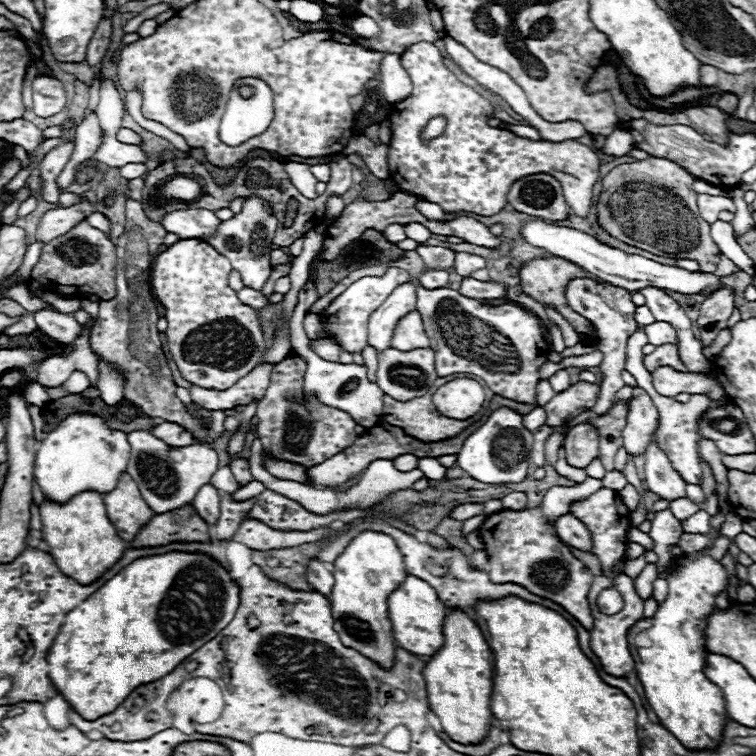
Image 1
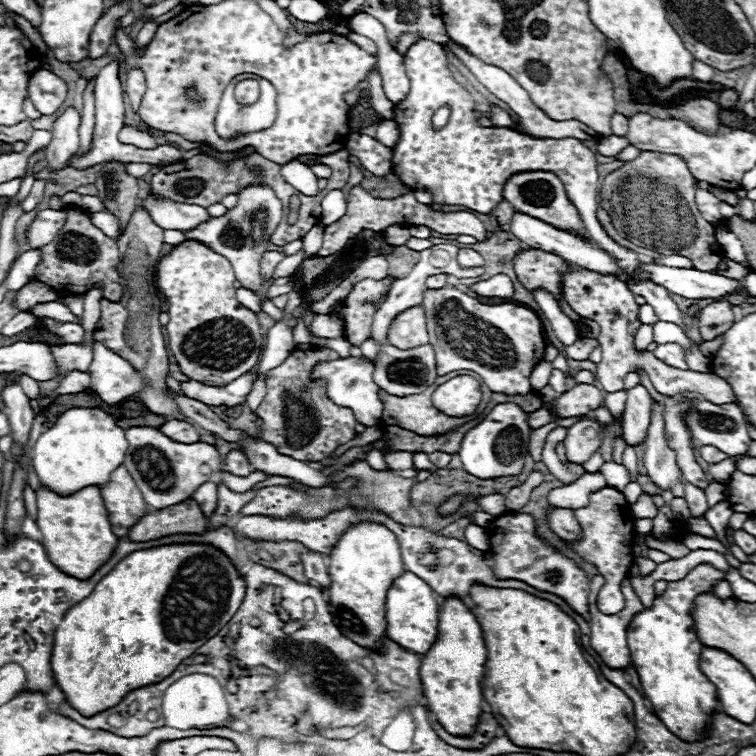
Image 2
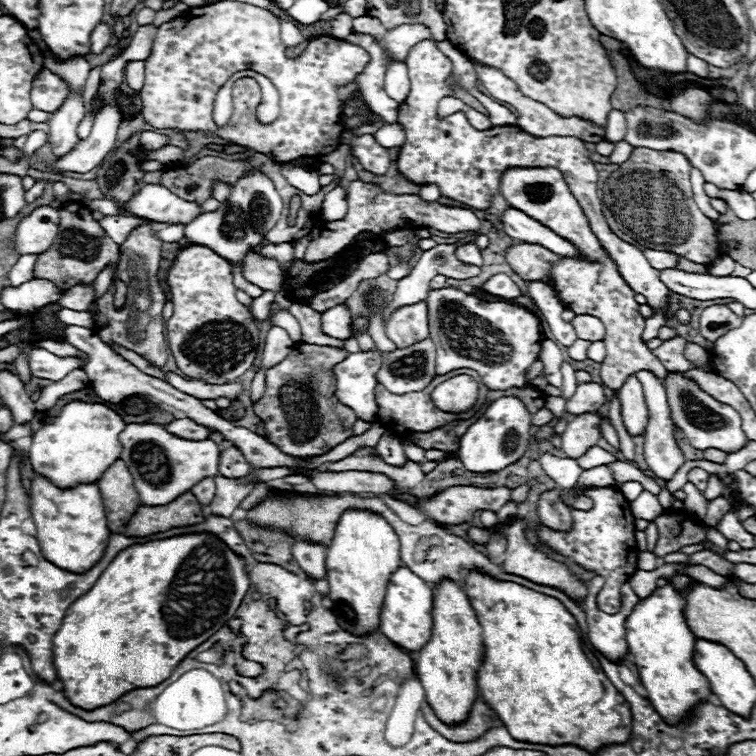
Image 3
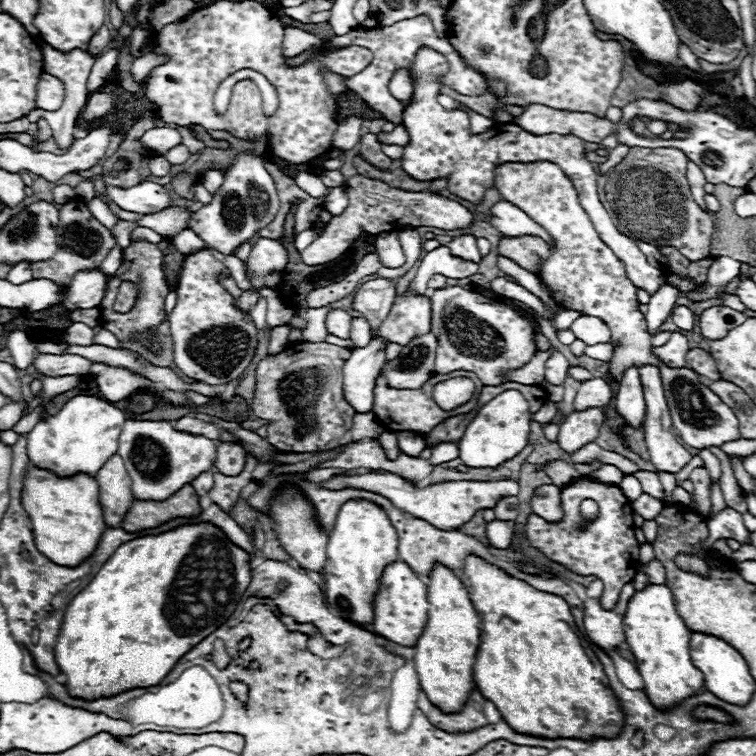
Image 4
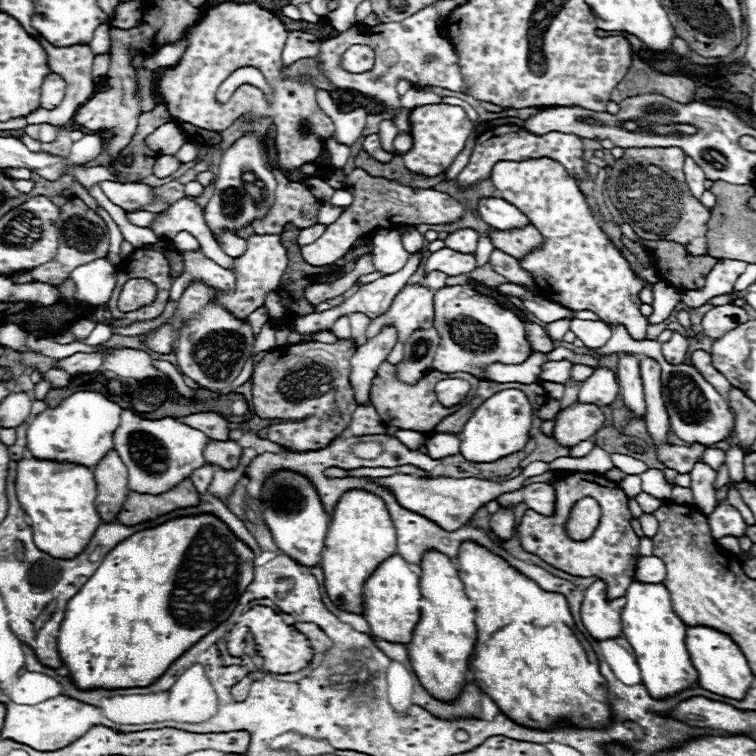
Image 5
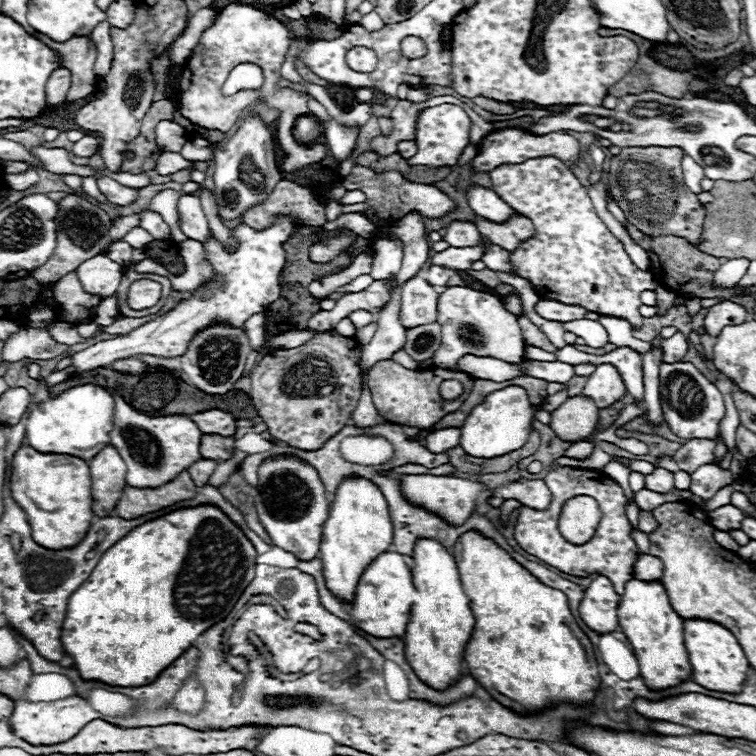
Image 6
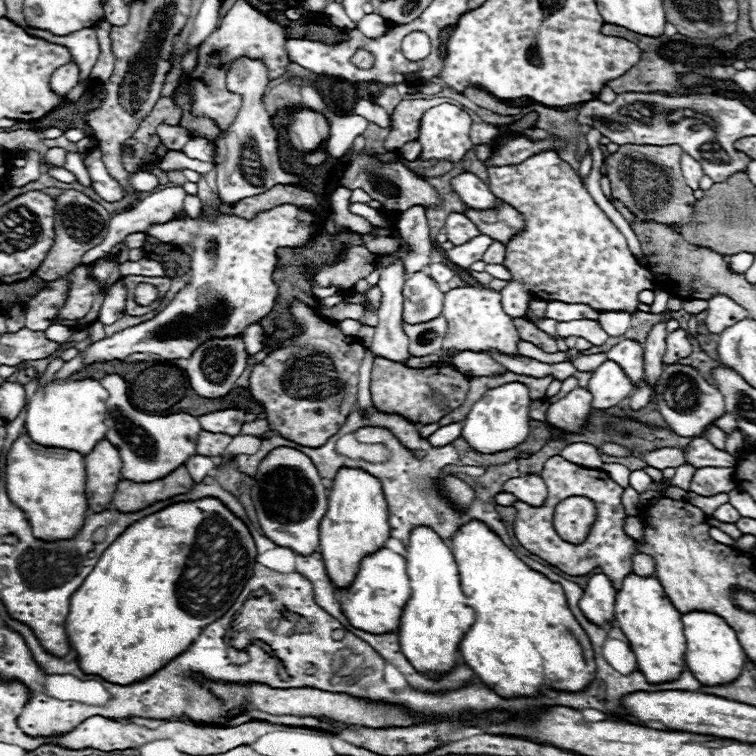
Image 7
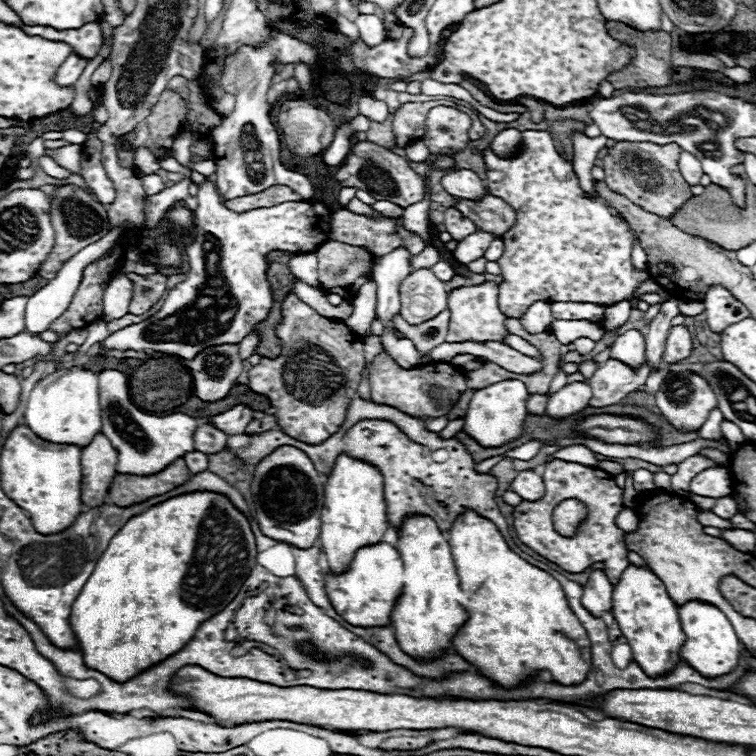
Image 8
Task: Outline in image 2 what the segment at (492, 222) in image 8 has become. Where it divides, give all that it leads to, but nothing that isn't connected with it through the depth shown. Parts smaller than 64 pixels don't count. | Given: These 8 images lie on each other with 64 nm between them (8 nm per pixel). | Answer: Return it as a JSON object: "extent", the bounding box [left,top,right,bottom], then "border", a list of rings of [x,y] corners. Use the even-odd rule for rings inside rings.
{"extent":[512,248,580,324],"border":[[[530,248],[530,250],[522,252],[520,256],[516,256],[512,262],[514,262],[514,270],[516,270],[518,280],[522,282],[522,286],[526,290],[530,290],[530,292],[548,290],[556,298],[556,302],[560,304],[562,312],[574,324],[580,322],[580,316],[574,310],[570,310],[568,302],[562,296],[562,276],[570,268],[570,264],[566,260],[562,260],[556,254]]]}

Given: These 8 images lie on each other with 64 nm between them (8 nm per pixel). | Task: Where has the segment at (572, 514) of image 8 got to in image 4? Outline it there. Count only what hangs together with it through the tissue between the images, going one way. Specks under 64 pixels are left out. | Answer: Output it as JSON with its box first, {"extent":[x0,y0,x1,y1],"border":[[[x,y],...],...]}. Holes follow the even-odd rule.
{"extent":[580,500,598,522],"border":[[[582,500],[580,504],[580,512],[583,516],[584,522],[589,522],[598,514],[598,506],[594,500]]]}

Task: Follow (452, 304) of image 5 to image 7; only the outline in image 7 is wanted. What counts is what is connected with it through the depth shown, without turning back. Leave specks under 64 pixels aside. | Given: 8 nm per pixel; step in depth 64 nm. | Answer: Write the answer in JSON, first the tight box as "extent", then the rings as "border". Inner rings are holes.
{"extent":[442,286,518,356],"border":[[[462,286],[462,288],[452,288],[444,292],[442,300],[442,316],[446,320],[446,336],[442,350],[460,354],[460,352],[500,352],[506,356],[518,356],[518,330],[512,324],[512,316],[508,316],[502,310],[500,304],[500,294],[490,290],[490,288],[472,288],[472,286]]]}

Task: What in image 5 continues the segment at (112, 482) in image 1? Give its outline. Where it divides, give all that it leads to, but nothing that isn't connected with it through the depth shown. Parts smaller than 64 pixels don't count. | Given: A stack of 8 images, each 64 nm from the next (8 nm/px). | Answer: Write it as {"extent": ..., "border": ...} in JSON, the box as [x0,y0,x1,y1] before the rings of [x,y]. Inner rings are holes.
{"extent":[28,392,122,468],"border":[[[74,392],[60,406],[46,408],[28,424],[28,452],[36,460],[56,460],[96,468],[114,450],[114,432],[120,424],[122,408],[100,392]]]}

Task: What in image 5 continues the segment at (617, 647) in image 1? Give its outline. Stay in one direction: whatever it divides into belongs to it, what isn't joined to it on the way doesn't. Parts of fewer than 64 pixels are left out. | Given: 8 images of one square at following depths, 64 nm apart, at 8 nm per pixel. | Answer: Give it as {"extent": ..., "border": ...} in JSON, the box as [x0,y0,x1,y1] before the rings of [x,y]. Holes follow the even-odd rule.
{"extent":[582,580,626,640],"border":[[[596,580],[584,592],[582,602],[582,622],[588,634],[596,640],[616,640],[622,636],[620,612],[626,604],[626,598],[616,598],[606,602],[606,584]]]}

